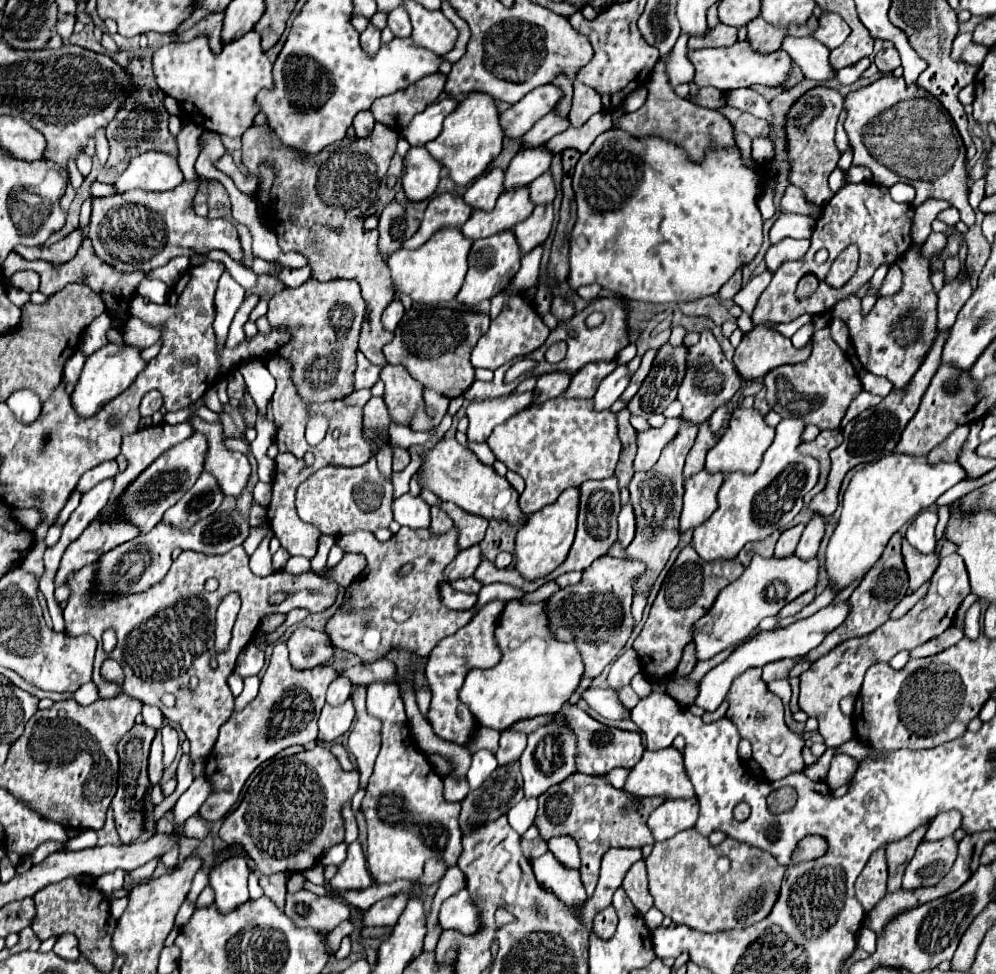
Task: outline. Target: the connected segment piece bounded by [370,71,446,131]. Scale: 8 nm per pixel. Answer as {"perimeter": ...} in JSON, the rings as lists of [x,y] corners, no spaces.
{"perimeter":[[[432,73],[422,77],[422,81],[396,91],[392,95],[380,97],[372,103],[370,111],[376,121],[388,125],[390,129],[404,129],[414,115],[422,113],[430,103],[434,103],[442,93],[446,85],[444,73]]]}

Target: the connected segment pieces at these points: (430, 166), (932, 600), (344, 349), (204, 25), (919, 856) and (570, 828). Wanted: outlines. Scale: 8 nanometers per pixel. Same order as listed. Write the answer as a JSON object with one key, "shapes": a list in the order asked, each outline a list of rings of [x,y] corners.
{"shapes":[[[[410,147],[404,157],[404,175],[402,175],[402,189],[408,201],[424,201],[428,199],[440,181],[438,161],[426,153],[424,147]]],[[[958,553],[942,557],[936,573],[932,575],[932,585],[926,597],[922,597],[904,617],[896,621],[888,619],[870,635],[840,643],[800,675],[800,709],[820,721],[820,733],[826,747],[838,747],[844,741],[852,739],[852,723],[840,711],[840,701],[844,697],[856,697],[860,693],[866,669],[874,663],[888,663],[898,651],[914,649],[928,639],[942,635],[954,623],[954,613],[968,593],[970,585],[962,557]]],[[[308,279],[296,289],[282,289],[270,299],[268,305],[268,321],[274,329],[284,329],[284,321],[290,333],[290,341],[278,349],[278,355],[290,363],[290,379],[306,403],[326,403],[332,399],[342,399],[354,391],[352,387],[352,371],[354,371],[354,349],[358,349],[358,327],[364,319],[366,303],[360,295],[356,281],[318,281]]],[[[224,11],[212,13],[198,22],[191,29],[177,36],[175,42],[188,42],[200,35],[207,35],[208,42],[214,54],[221,52],[221,29],[223,25]]],[[[944,837],[938,841],[922,841],[916,849],[914,859],[908,863],[904,871],[902,889],[914,891],[920,887],[936,885],[954,865],[958,843],[952,837]]],[[[572,773],[562,783],[550,787],[538,797],[538,815],[536,825],[540,827],[540,837],[548,841],[556,835],[572,835],[580,845],[580,873],[586,893],[592,895],[600,859],[610,847],[644,847],[654,845],[654,837],[646,825],[650,813],[662,805],[662,797],[638,797],[630,795],[624,789],[616,789],[608,783],[604,775],[584,775]]]]}

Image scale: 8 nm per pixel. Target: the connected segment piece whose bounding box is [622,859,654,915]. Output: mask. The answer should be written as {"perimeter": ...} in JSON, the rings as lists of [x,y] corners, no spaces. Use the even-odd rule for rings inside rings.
{"perimeter":[[[644,859],[636,861],[636,863],[630,867],[630,871],[628,871],[626,877],[624,877],[622,887],[624,887],[626,895],[632,899],[634,907],[636,907],[642,915],[654,905],[652,895],[650,895],[650,891],[648,891],[648,873],[646,873],[646,863],[644,863]]]}

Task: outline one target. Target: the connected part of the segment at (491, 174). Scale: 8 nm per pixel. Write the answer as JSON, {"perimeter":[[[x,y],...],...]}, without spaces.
{"perimeter":[[[490,169],[482,177],[478,177],[464,193],[464,201],[472,209],[492,211],[496,205],[496,199],[502,193],[502,169]]]}

